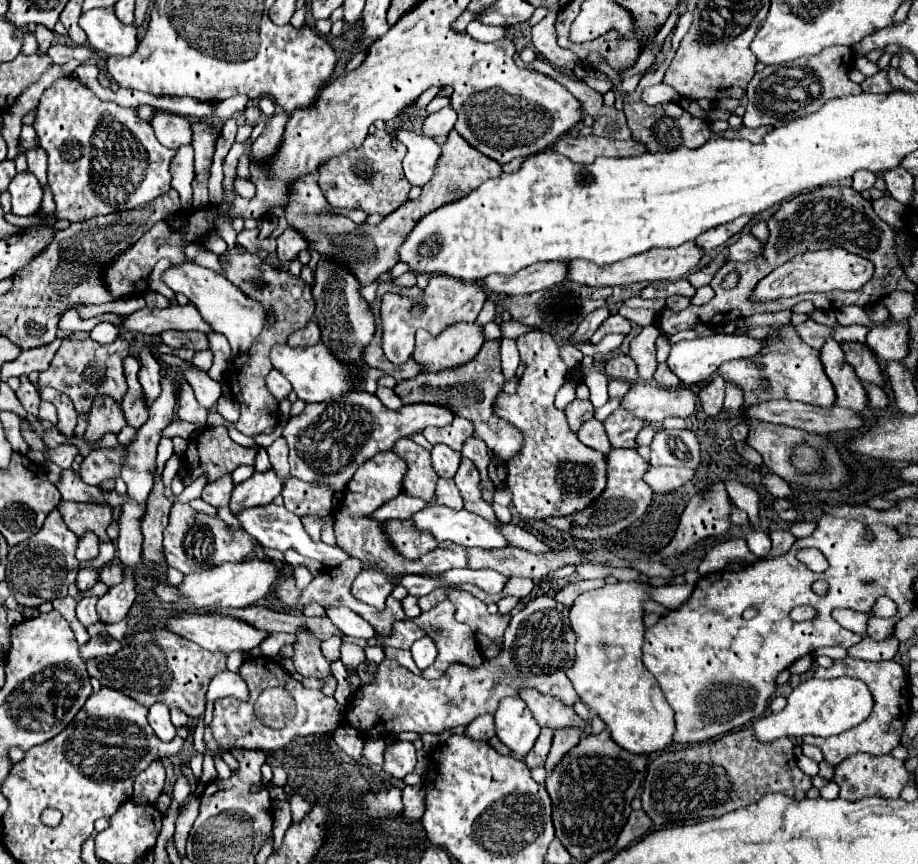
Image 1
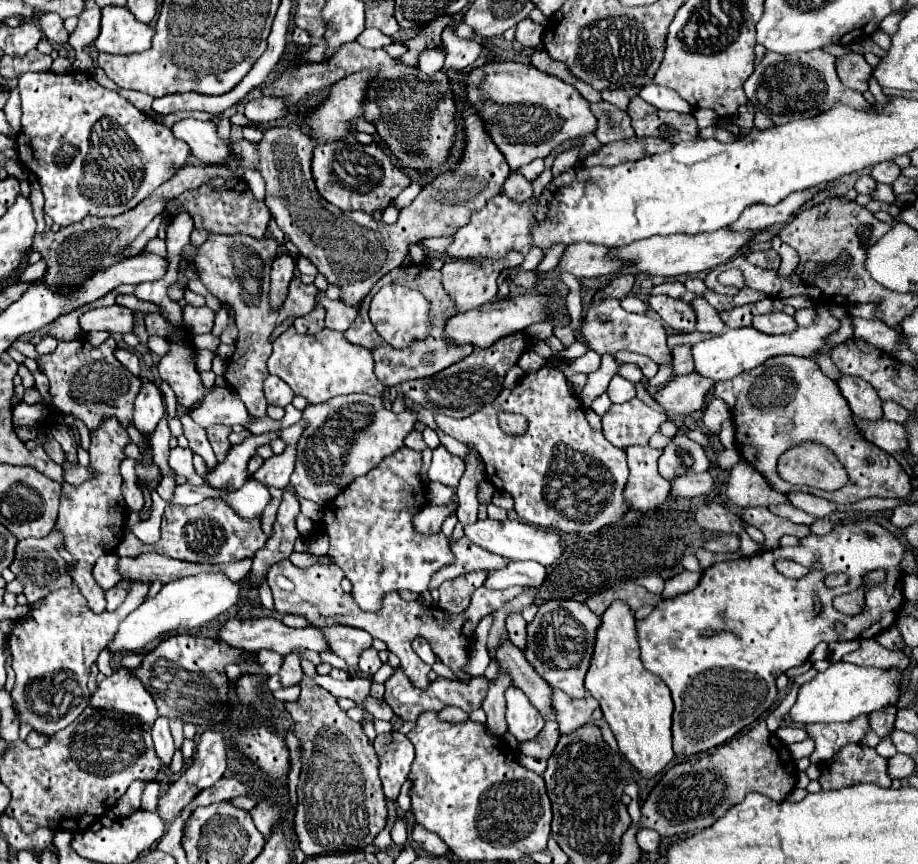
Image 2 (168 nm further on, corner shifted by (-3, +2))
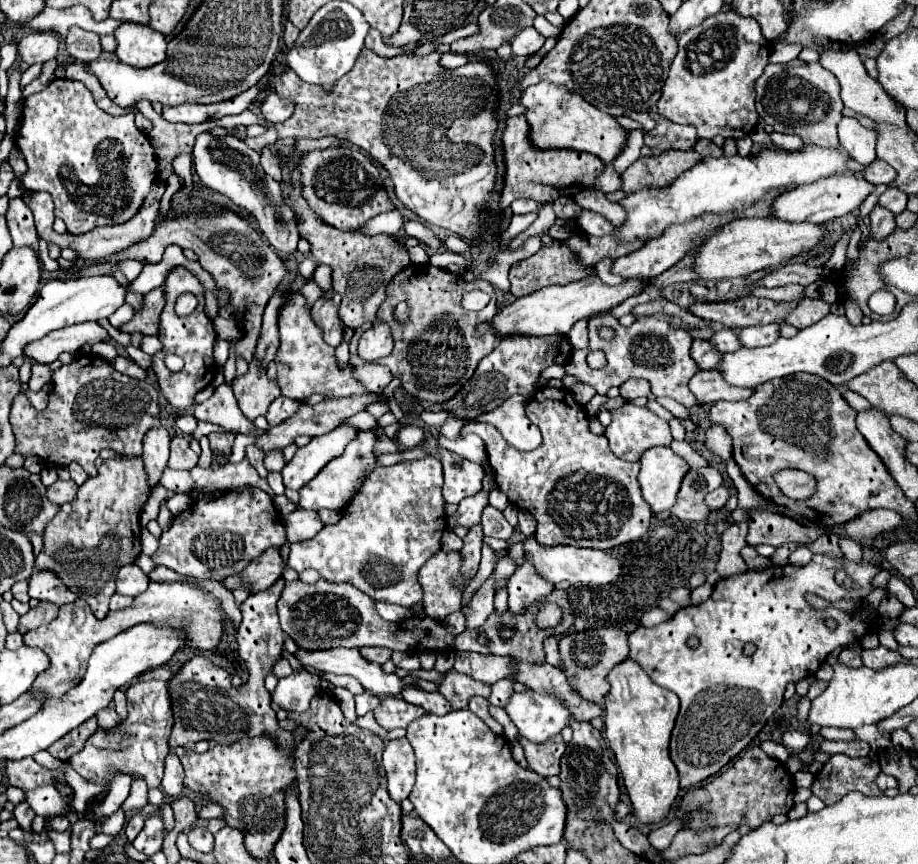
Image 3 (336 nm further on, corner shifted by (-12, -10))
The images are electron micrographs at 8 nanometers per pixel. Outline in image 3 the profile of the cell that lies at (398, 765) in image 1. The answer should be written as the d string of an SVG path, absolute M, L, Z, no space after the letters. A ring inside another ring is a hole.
M407 738L387 742L383 750L383 768L387 772L389 796L401 804L415 784L415 756Z

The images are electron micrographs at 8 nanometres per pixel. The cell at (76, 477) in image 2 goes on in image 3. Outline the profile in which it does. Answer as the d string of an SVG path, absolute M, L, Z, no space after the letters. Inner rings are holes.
M57 480L53 486L47 488L47 496L55 504L65 504L69 500L75 500L77 490L79 490L79 486L77 484L71 484L71 480L67 480L67 482Z

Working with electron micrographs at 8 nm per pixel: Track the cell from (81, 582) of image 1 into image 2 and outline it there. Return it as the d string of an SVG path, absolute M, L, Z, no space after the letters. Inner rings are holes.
M112 552L112 554L98 558L98 562L94 566L94 578L96 578L98 586L104 590L114 588L118 582L122 582L124 576L118 572L118 554Z

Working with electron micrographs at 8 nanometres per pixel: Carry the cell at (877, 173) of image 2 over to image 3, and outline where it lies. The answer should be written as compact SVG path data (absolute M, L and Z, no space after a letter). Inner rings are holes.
M873 160L871 164L869 164L869 168L863 172L863 176L865 176L865 180L867 182L871 182L871 184L885 184L885 186L889 186L889 184L893 184L895 182L895 170L887 164L887 162L883 162L883 160Z

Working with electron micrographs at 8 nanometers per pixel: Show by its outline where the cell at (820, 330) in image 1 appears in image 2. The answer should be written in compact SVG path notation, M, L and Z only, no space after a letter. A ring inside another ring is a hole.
M770 312L762 316L754 316L752 328L764 334L782 334L782 332L792 332L796 328L796 322L792 316L786 316L784 312Z

